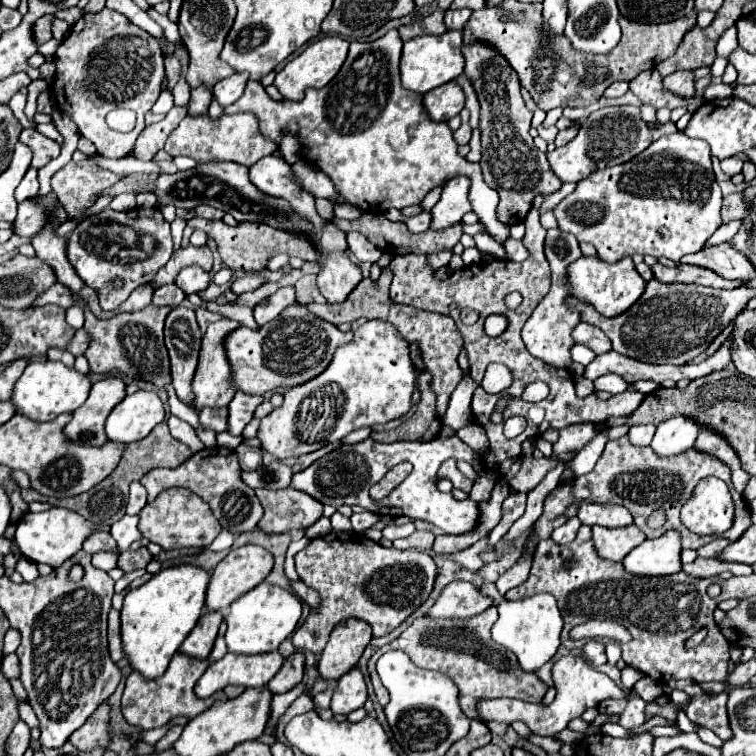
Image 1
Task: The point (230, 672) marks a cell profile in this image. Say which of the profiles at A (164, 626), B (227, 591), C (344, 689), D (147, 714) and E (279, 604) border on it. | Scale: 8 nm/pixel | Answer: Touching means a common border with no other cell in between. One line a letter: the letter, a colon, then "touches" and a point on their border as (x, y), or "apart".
A: apart
B: apart
C: apart
D: touches (196, 682)
E: touches (252, 654)

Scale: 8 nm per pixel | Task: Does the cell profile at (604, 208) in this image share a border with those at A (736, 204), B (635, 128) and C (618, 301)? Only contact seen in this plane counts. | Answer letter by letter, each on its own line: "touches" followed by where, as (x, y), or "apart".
A: touches (720, 210)
B: touches (629, 159)
C: touches (610, 263)

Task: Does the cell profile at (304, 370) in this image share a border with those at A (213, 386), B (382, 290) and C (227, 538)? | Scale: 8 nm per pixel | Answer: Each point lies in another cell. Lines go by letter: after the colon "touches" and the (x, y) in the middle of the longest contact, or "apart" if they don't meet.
A: touches (227, 359)
B: touches (319, 317)
C: apart

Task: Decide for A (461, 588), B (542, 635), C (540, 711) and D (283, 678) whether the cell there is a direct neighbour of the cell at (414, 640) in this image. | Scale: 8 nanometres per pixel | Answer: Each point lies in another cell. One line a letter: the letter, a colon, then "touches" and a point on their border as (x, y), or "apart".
A: touches (459, 618)
B: touches (505, 647)
C: touches (501, 697)
D: apart

